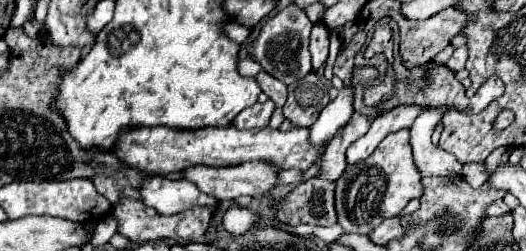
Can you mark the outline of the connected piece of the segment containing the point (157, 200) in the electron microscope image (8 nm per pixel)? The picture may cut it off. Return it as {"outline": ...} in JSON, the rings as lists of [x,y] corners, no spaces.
{"outline":[[[150,177],[144,181],[142,189],[142,201],[156,209],[160,215],[174,215],[184,209],[192,209],[198,205],[216,207],[218,200],[200,189],[186,179],[164,179],[164,177]]]}

